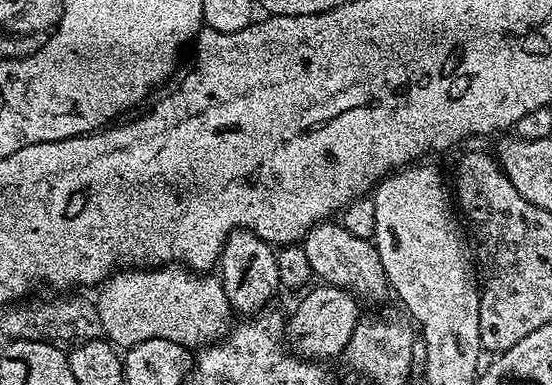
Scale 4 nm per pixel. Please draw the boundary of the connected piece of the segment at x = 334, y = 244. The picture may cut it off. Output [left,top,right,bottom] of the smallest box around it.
[303,220,387,302]

